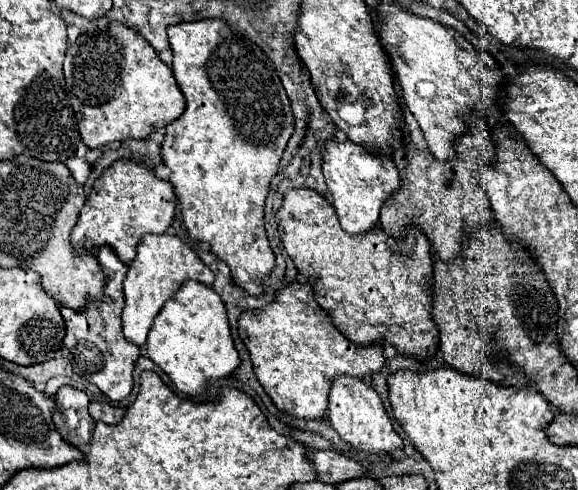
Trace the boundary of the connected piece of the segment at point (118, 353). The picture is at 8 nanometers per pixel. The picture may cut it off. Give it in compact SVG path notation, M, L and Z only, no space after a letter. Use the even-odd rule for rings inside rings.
M100 248L98 250L98 262L104 270L106 284L104 284L104 302L90 302L82 312L74 312L70 308L60 308L64 322L66 322L66 336L64 336L64 346L72 352L74 360L74 372L88 380L90 384L98 386L110 400L118 402L126 398L132 390L132 372L134 364L140 356L140 348L126 342L122 336L122 322L120 314L124 308L124 296L122 296L122 280L128 272L128 266L120 262L116 252L112 248Z

